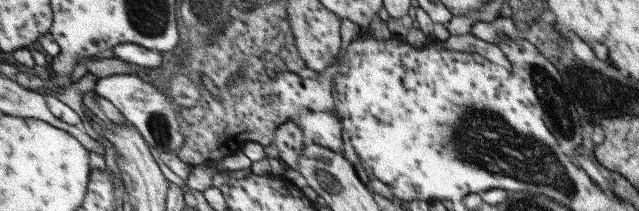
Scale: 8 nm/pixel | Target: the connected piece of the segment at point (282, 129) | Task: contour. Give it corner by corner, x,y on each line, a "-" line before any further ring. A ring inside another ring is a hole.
291,120
286,121
275,131
274,142
279,150
279,156
290,168
300,168
300,154
302,153
306,136
299,126

